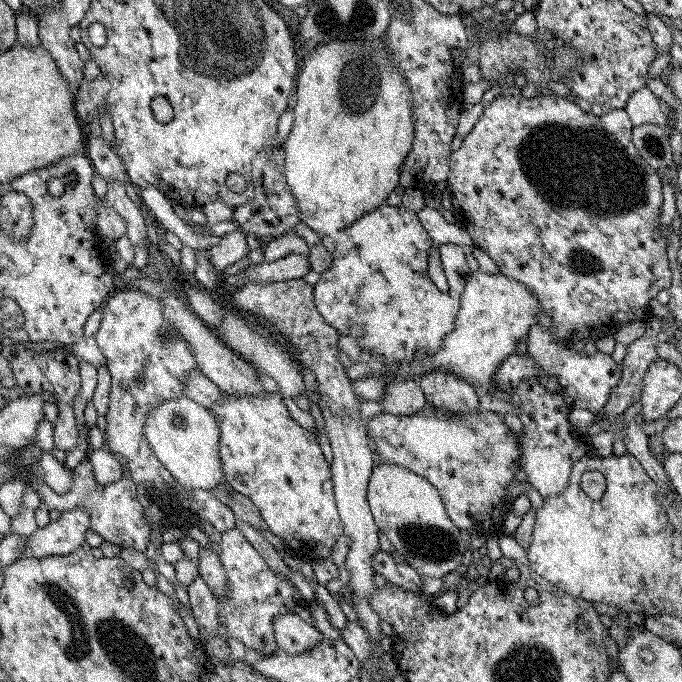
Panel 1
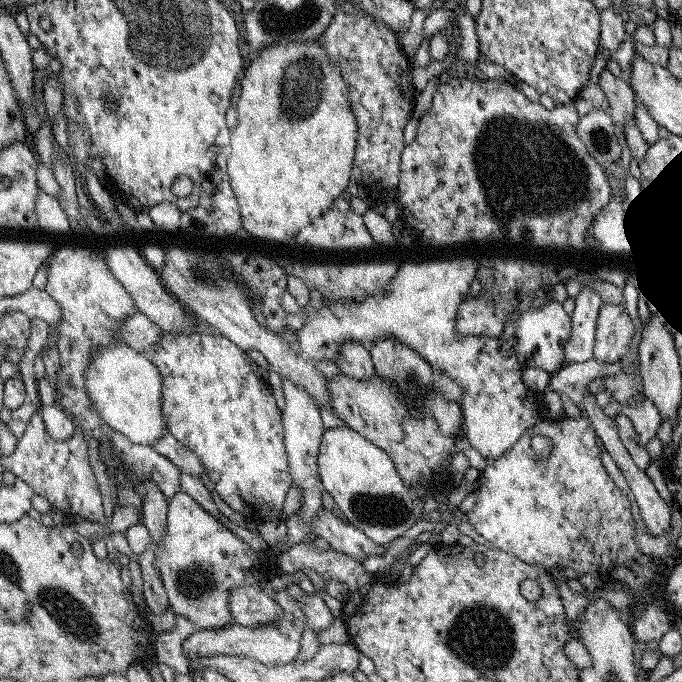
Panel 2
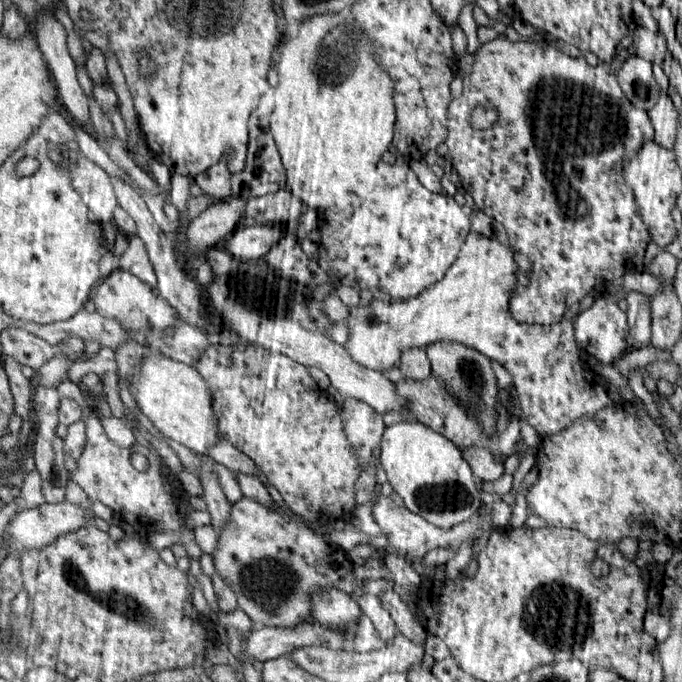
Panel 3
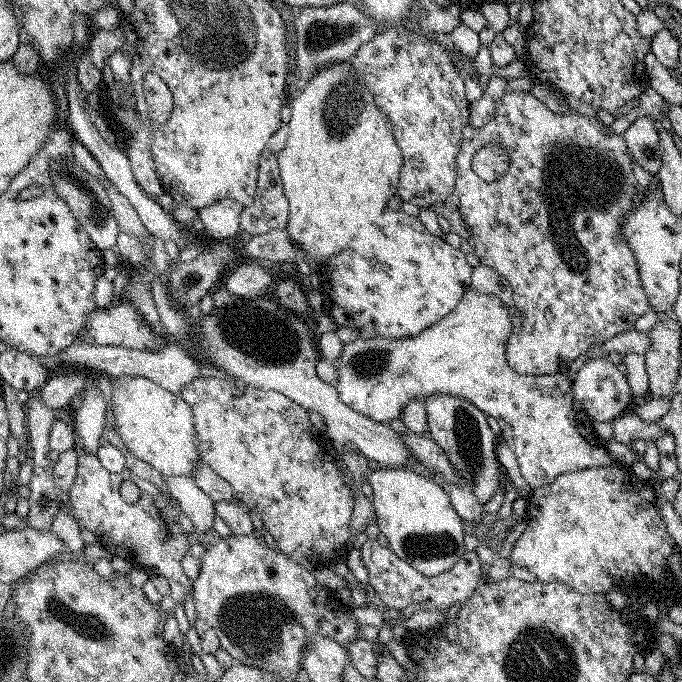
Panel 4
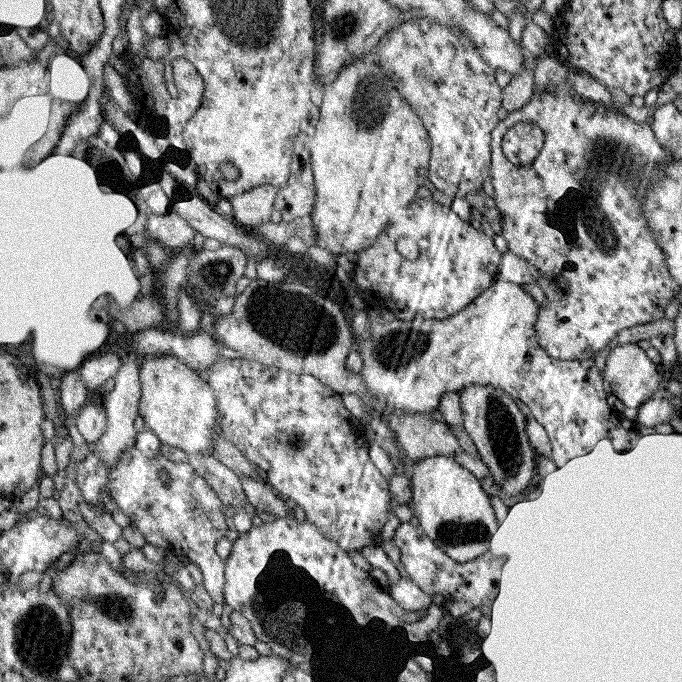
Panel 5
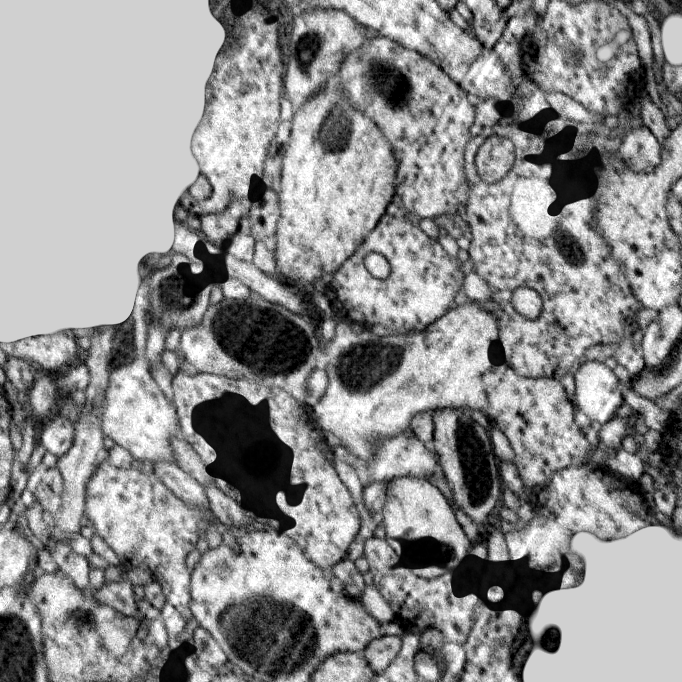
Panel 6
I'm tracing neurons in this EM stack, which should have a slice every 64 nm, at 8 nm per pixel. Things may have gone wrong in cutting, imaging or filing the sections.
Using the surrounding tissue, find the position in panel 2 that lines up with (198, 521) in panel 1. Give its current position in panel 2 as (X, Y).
(147, 482)

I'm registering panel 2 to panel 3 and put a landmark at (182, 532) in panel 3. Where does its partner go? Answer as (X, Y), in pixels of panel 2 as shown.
(117, 529)

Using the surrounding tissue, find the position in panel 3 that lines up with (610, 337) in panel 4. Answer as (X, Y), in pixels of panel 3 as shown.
(611, 280)

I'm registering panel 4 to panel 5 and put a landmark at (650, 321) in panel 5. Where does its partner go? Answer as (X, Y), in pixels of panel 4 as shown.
(618, 338)

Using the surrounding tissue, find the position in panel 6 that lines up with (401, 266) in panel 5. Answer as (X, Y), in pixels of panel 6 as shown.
(370, 282)

